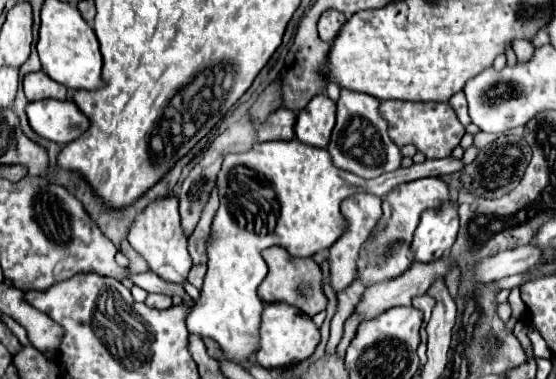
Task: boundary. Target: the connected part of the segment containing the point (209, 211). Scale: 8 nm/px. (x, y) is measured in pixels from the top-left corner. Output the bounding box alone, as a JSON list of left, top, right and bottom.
[189,188,219,264]

